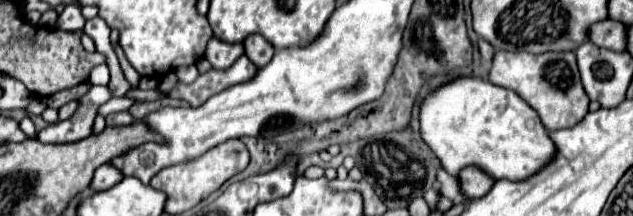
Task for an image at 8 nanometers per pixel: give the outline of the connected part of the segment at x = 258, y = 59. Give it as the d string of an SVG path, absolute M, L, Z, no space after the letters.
M259 33L249 35L249 37L243 41L243 45L245 45L245 55L247 55L257 67L265 67L265 65L271 61L273 53L275 53L273 45L271 45L267 39L263 39L263 35L259 35Z

